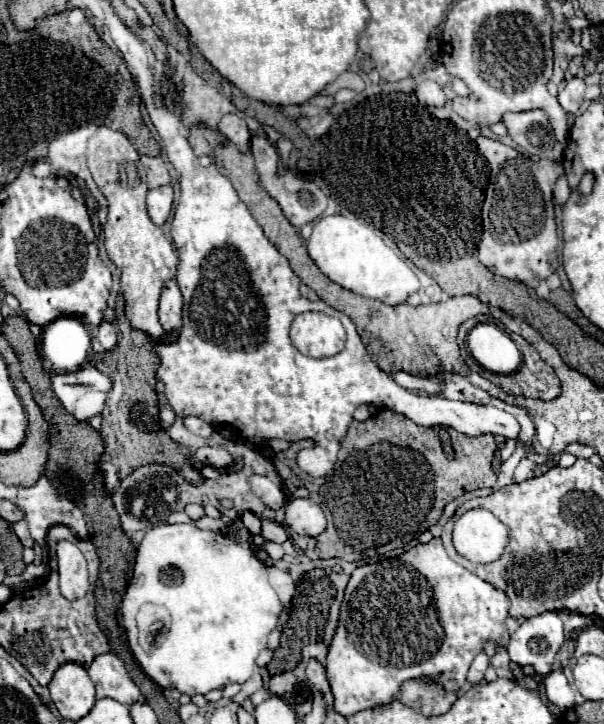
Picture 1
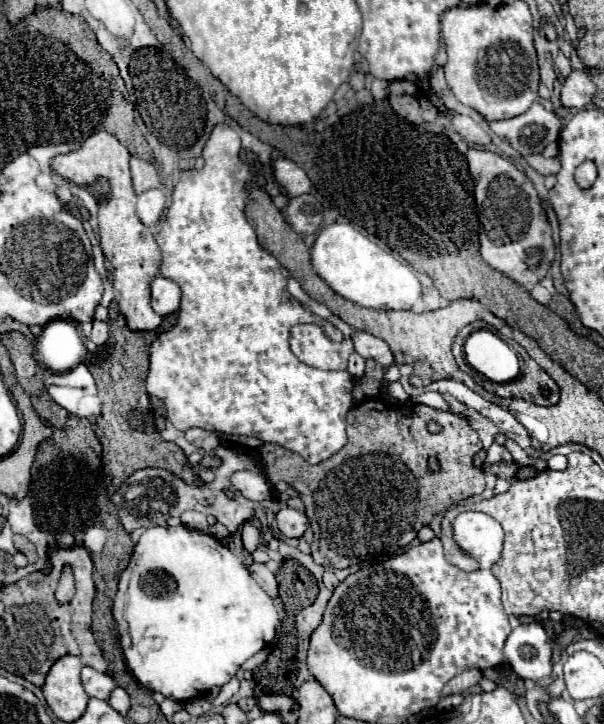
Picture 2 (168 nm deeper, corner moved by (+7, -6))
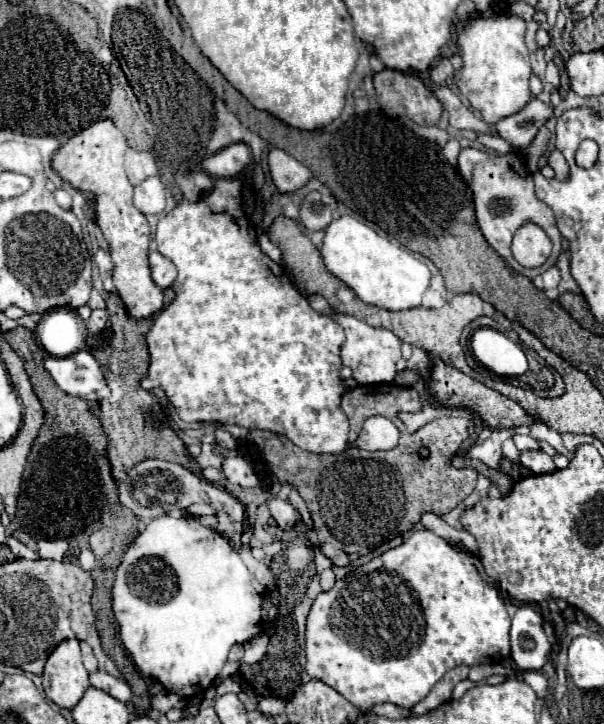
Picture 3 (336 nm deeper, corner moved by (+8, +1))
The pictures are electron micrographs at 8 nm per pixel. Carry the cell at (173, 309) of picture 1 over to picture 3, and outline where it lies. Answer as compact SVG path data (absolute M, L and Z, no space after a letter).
M150 251L150 269L152 269L152 279L158 287L162 289L172 287L176 279L176 267L172 265L172 261L168 261L158 251Z

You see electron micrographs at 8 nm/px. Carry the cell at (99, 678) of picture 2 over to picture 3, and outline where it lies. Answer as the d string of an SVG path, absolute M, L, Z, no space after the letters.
M82 641L80 647L82 647L82 661L84 661L84 667L86 667L90 673L94 673L94 671L98 669L98 663L96 663L96 657L94 657L90 645L88 645L86 641Z

